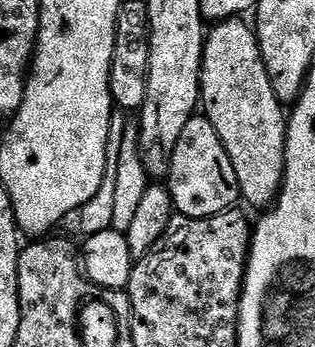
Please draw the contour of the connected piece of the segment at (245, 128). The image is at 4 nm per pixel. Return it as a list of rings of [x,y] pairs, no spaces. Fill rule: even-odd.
[[[231,20],[229,22],[219,22],[213,27],[214,30],[205,35],[204,49],[202,52],[202,80],[200,83],[200,106],[204,111],[205,118],[216,128],[228,156],[232,160],[232,168],[236,168],[236,180],[238,181],[238,192],[243,203],[247,202],[250,206],[262,206],[269,208],[278,200],[278,192],[282,188],[282,182],[286,179],[286,123],[288,121],[287,111],[283,103],[279,102],[276,92],[272,88],[272,80],[266,71],[266,65],[262,59],[262,53],[258,47],[258,36],[253,29],[245,26],[245,21]]]

